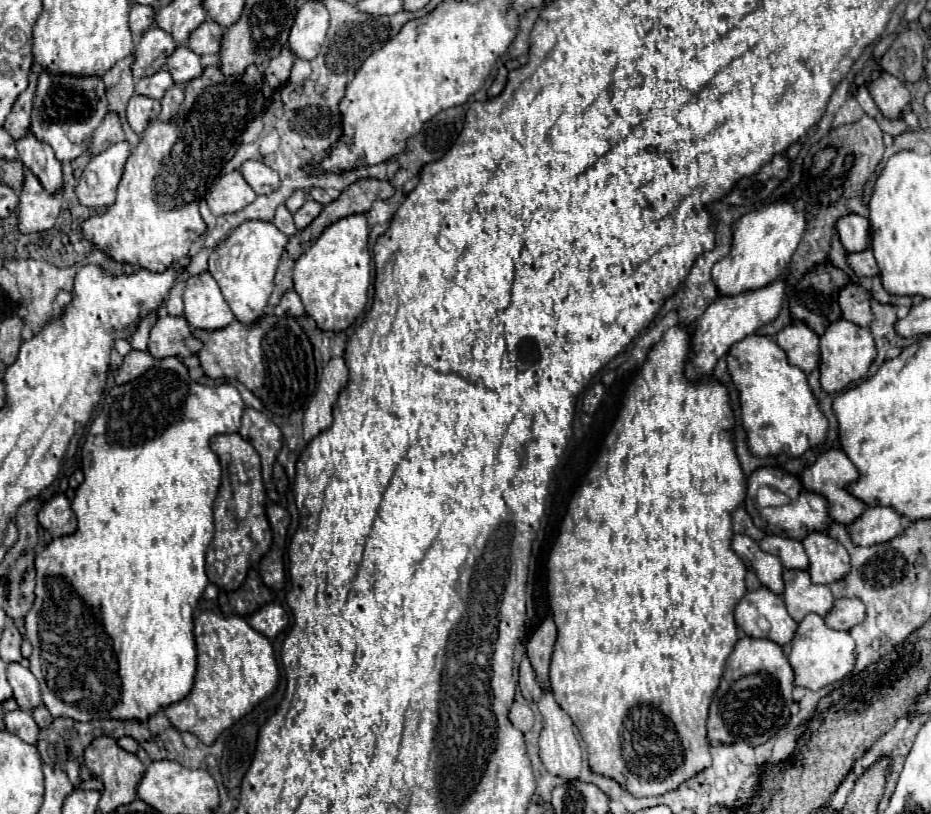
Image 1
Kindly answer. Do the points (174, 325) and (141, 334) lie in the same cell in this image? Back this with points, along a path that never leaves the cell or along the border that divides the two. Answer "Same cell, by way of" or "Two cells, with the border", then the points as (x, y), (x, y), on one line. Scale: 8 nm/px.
Two cells, with the border (148, 351), (148, 339), (150, 336), (151, 328), (155, 325), (155, 322), (158, 320), (158, 317), (164, 311)

